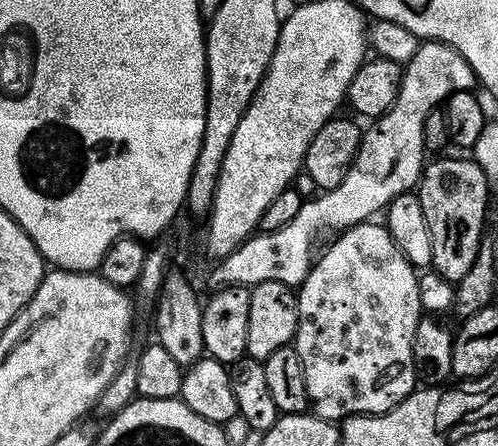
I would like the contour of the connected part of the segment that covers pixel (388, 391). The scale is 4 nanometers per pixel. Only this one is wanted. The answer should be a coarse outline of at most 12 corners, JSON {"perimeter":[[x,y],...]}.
{"perimeter":[[357,223],[296,291],[309,410],[416,387],[420,275]]}

